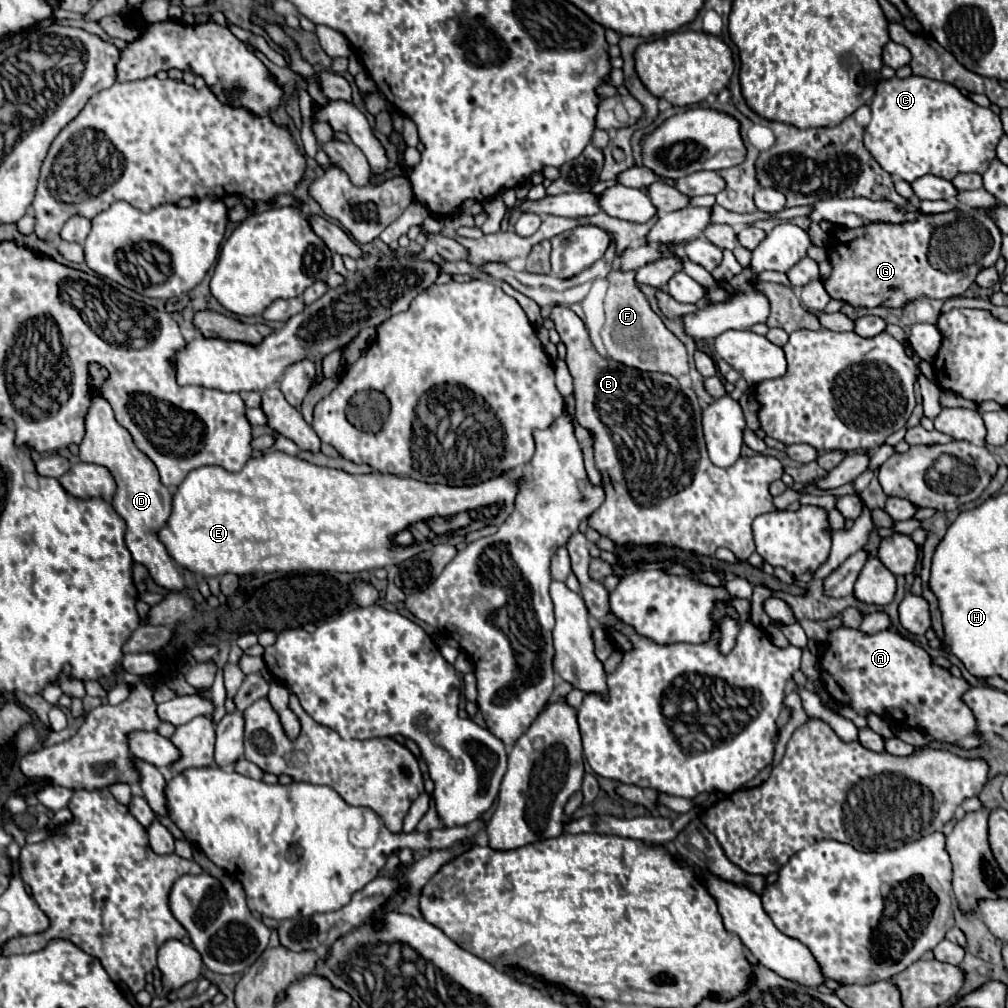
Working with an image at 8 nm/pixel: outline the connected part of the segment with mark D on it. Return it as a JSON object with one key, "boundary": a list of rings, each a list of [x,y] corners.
{"boundary":[[[95,395],[91,401],[91,411],[87,413],[85,437],[83,443],[79,445],[79,457],[83,463],[101,465],[109,469],[109,473],[113,475],[117,491],[113,495],[111,505],[127,523],[125,543],[133,555],[133,561],[147,567],[155,585],[165,587],[169,591],[185,591],[187,587],[185,577],[179,573],[175,561],[167,553],[167,547],[159,541],[157,535],[171,515],[171,493],[165,485],[161,485],[157,467],[151,463],[151,459],[147,459],[147,455],[143,455],[131,443],[131,435],[127,435],[127,431],[119,427],[119,423],[113,417],[111,405],[103,397]]]}

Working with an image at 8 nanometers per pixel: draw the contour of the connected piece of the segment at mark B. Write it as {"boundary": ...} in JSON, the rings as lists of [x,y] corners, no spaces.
{"boundary":[[[553,307],[551,311],[551,319],[555,323],[555,329],[557,333],[561,335],[561,341],[567,345],[567,365],[569,365],[569,371],[575,379],[575,407],[577,407],[577,419],[579,423],[589,429],[593,435],[595,435],[595,465],[603,477],[603,489],[605,489],[605,503],[591,515],[589,519],[589,527],[597,529],[601,535],[613,539],[617,545],[623,545],[623,543],[643,543],[643,545],[649,545],[649,543],[665,543],[665,545],[673,545],[673,547],[681,547],[685,551],[693,551],[693,553],[699,553],[699,555],[713,555],[717,547],[727,547],[729,551],[735,553],[735,557],[739,561],[747,561],[751,557],[751,553],[755,551],[755,543],[753,543],[753,535],[751,535],[751,523],[757,515],[763,515],[763,513],[769,513],[769,511],[775,511],[773,507],[773,497],[769,495],[769,485],[771,481],[775,479],[781,479],[783,475],[783,465],[779,463],[779,459],[775,457],[767,457],[767,455],[753,455],[753,457],[739,457],[735,465],[727,467],[727,469],[721,469],[717,465],[711,463],[709,455],[707,455],[707,447],[705,447],[705,439],[703,439],[703,433],[701,433],[701,407],[699,407],[699,401],[697,401],[697,395],[693,389],[683,389],[675,377],[671,375],[665,375],[665,373],[647,373],[647,371],[639,371],[639,369],[631,369],[631,367],[623,367],[619,363],[613,363],[613,361],[607,361],[603,359],[591,339],[589,339],[589,331],[585,329],[583,321],[569,309],[565,307]]]}

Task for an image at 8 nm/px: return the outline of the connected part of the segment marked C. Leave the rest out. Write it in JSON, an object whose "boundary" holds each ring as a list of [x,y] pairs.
{"boundary":[[[923,77],[881,81],[871,103],[873,119],[865,129],[865,147],[889,173],[913,183],[925,175],[951,181],[957,173],[983,173],[995,159],[995,147],[1003,135],[1001,119],[979,107],[957,87]]]}

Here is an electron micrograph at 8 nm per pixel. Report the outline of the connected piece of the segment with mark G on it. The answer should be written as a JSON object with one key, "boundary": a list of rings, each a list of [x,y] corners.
{"boundary":[[[967,205],[957,211],[949,211],[943,215],[923,215],[915,223],[873,223],[859,229],[835,229],[831,231],[829,243],[829,259],[833,263],[831,271],[831,287],[825,287],[827,293],[843,301],[851,307],[895,307],[901,309],[907,303],[929,297],[929,299],[951,299],[959,297],[967,291],[967,287],[975,281],[977,273],[983,269],[985,253],[993,249],[1001,255],[1001,231],[993,225],[993,219],[983,209],[973,209]]]}

